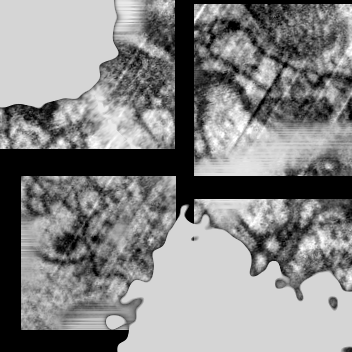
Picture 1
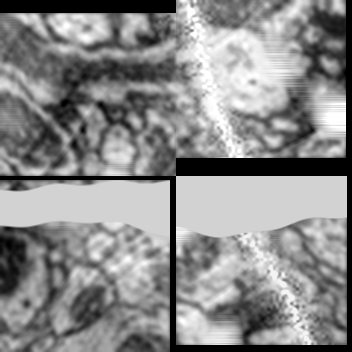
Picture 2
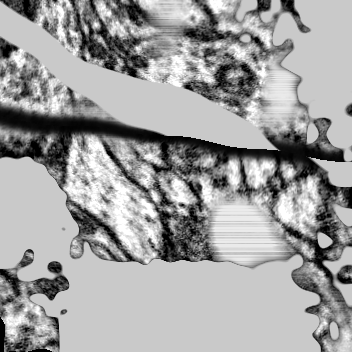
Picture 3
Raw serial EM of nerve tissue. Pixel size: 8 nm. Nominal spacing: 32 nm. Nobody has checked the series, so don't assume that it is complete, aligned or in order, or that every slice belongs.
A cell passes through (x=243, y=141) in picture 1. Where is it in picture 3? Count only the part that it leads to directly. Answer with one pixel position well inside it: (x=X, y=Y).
(x=96, y=184)

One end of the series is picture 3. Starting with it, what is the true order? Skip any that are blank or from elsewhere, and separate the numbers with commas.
3, 1, 2

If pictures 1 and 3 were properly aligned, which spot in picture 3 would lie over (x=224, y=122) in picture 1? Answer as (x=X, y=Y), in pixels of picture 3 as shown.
(x=133, y=215)

